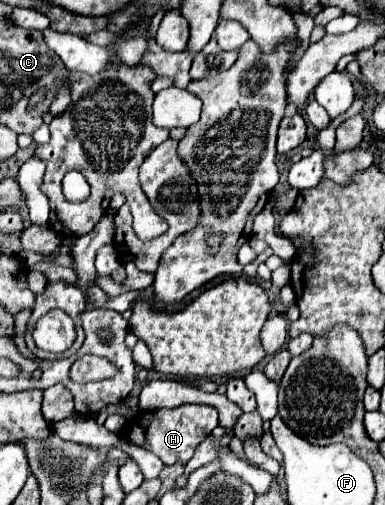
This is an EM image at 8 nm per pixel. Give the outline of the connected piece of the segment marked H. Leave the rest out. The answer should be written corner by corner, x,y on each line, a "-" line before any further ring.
182,404
178,408
172,410
142,410
138,412
134,418
134,422
130,422
130,430
126,432
126,438
136,444
136,446
144,446
146,450
158,454
158,458
164,464
174,464
174,462
182,462
186,464
196,446
218,426
218,410
214,406
206,406
206,404

